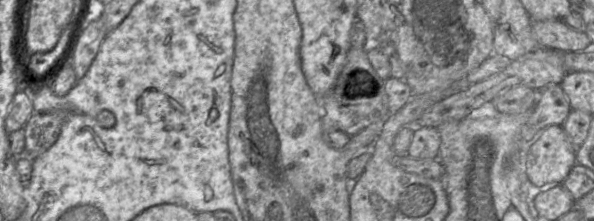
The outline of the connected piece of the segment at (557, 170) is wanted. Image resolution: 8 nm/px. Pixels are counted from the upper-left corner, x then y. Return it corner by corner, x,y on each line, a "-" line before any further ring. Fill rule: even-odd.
550,125
537,137
526,155
526,173
537,187
562,183
577,164
577,148
562,125

